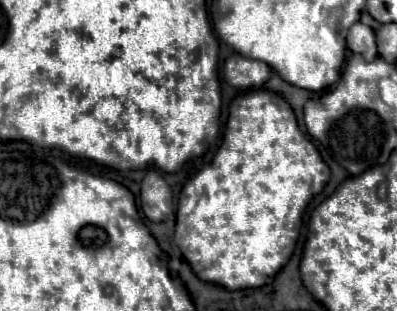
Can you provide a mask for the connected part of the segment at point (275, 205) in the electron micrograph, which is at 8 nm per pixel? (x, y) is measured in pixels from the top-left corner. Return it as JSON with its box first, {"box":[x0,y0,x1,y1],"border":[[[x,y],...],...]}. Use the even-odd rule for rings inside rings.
{"box":[174,90,330,290],"border":[[[270,90],[246,92],[230,104],[228,124],[214,160],[182,189],[174,242],[200,280],[214,282],[230,290],[260,288],[274,278],[292,256],[301,218],[310,198],[320,194],[328,180],[330,168],[320,158],[316,146],[300,132],[290,104]]]}

